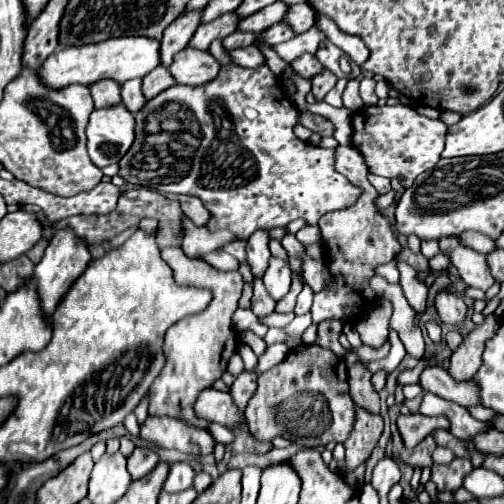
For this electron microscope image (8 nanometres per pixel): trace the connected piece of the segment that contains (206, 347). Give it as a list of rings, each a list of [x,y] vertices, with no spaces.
[[[168,247],[161,250],[161,257],[170,264],[174,272],[176,284],[190,284],[190,286],[204,286],[212,290],[212,302],[198,314],[192,314],[174,326],[168,328],[164,338],[164,354],[166,364],[160,376],[154,380],[150,388],[150,408],[148,412],[154,416],[180,416],[194,426],[206,428],[206,420],[198,420],[194,416],[192,404],[200,390],[210,388],[214,380],[218,380],[228,366],[230,356],[236,350],[236,334],[232,328],[232,314],[238,308],[238,298],[242,294],[244,280],[240,272],[220,272],[204,260],[188,258],[181,247]]]

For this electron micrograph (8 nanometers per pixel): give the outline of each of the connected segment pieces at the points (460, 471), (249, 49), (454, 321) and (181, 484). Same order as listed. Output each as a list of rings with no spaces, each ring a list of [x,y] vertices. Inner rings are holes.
[[[454,458],[450,464],[434,464],[432,466],[432,480],[436,482],[438,490],[458,490],[464,484],[464,478],[474,470],[470,458]]]
[[[246,46],[246,48],[236,48],[230,52],[232,62],[244,68],[260,68],[260,64],[266,64],[264,54],[260,52],[258,46]]]
[[[448,290],[440,292],[436,296],[436,310],[440,314],[440,320],[444,324],[452,324],[452,326],[460,326],[466,320],[466,312],[468,306],[464,304],[464,300]]]
[[[178,462],[178,464],[172,464],[170,466],[170,474],[164,482],[164,490],[166,492],[180,492],[180,490],[186,490],[192,486],[194,482],[194,468],[186,462]]]

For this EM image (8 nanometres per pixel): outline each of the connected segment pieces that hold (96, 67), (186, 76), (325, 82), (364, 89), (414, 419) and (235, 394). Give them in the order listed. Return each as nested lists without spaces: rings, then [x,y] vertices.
[[[124,36],[124,38],[112,38],[100,44],[86,44],[86,46],[76,46],[76,48],[64,48],[56,50],[38,70],[40,82],[46,84],[46,88],[66,88],[70,84],[84,84],[90,86],[96,80],[132,80],[132,78],[142,78],[148,72],[152,72],[160,64],[158,56],[160,42],[152,38],[142,38],[142,36]]]
[[[184,48],[174,56],[170,72],[178,84],[200,86],[214,80],[220,72],[220,62],[210,54],[194,48]]]
[[[324,68],[320,74],[316,74],[316,76],[310,80],[310,82],[312,82],[312,94],[314,94],[318,100],[322,100],[324,94],[336,84],[336,80],[338,80],[338,78],[336,78],[328,68]]]
[[[364,78],[360,81],[360,96],[366,106],[377,105],[376,102],[379,99],[374,93],[375,85],[376,82],[373,79]]]
[[[408,414],[408,416],[400,416],[398,418],[398,430],[402,434],[404,446],[406,448],[414,448],[416,444],[422,442],[422,438],[426,438],[428,434],[432,434],[438,428],[448,428],[448,420],[446,418],[430,418],[424,414]]]
[[[242,372],[234,380],[234,384],[230,386],[230,396],[232,396],[232,400],[234,400],[234,404],[238,406],[240,412],[246,410],[246,404],[248,404],[248,400],[252,398],[252,394],[256,390],[256,378],[258,376],[252,374],[252,372]]]

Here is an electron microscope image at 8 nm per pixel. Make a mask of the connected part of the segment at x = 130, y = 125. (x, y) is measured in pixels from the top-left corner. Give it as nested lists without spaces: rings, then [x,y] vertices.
[[[122,104],[94,110],[86,128],[90,160],[98,168],[120,162],[132,146],[134,126],[134,116]]]

